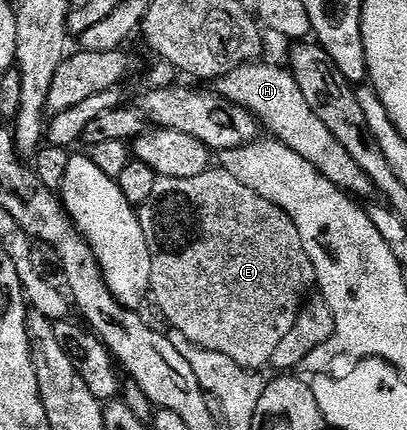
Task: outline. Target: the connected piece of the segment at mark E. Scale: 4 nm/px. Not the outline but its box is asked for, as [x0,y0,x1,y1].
[138,168,316,372]

